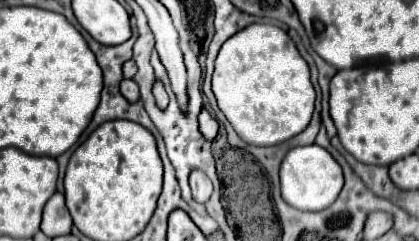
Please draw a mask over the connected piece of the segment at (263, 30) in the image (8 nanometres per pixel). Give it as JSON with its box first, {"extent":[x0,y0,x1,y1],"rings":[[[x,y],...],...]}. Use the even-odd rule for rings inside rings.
{"extent":[212,24,316,146],"rings":[[[250,24],[242,32],[236,32],[220,48],[212,76],[212,90],[216,94],[220,110],[226,114],[232,128],[242,140],[254,146],[274,146],[300,134],[312,118],[316,100],[306,60],[300,56],[294,40],[282,28],[272,24]]]}

